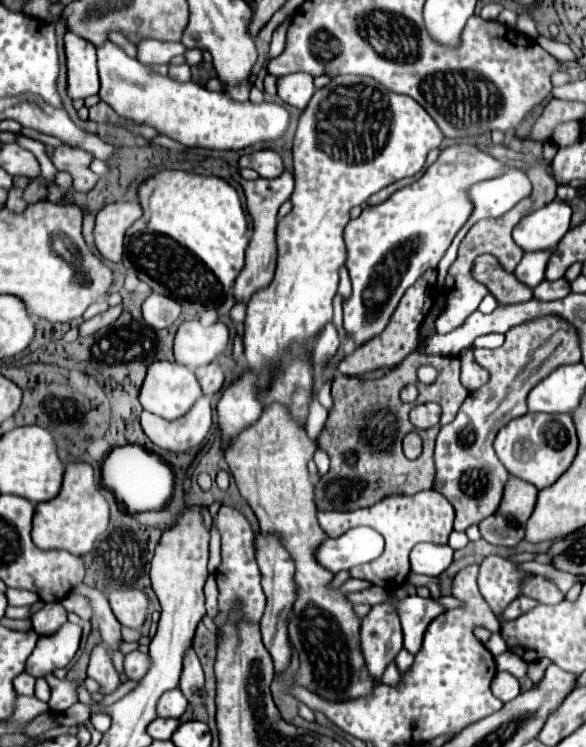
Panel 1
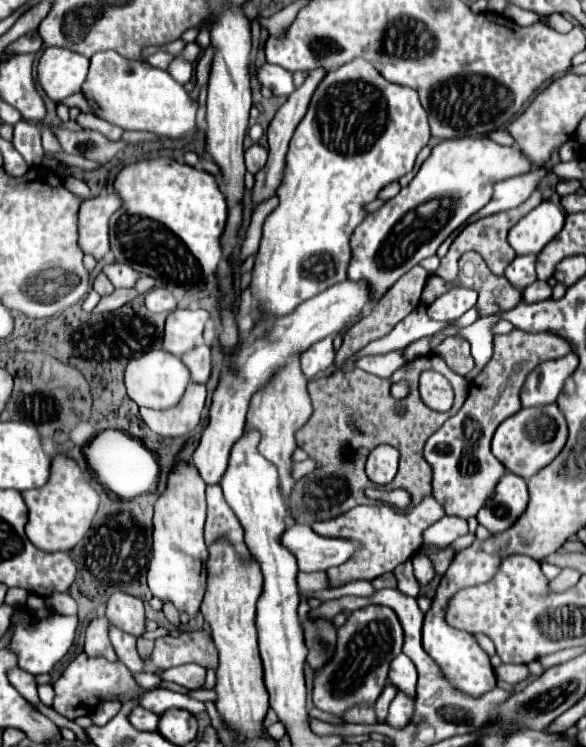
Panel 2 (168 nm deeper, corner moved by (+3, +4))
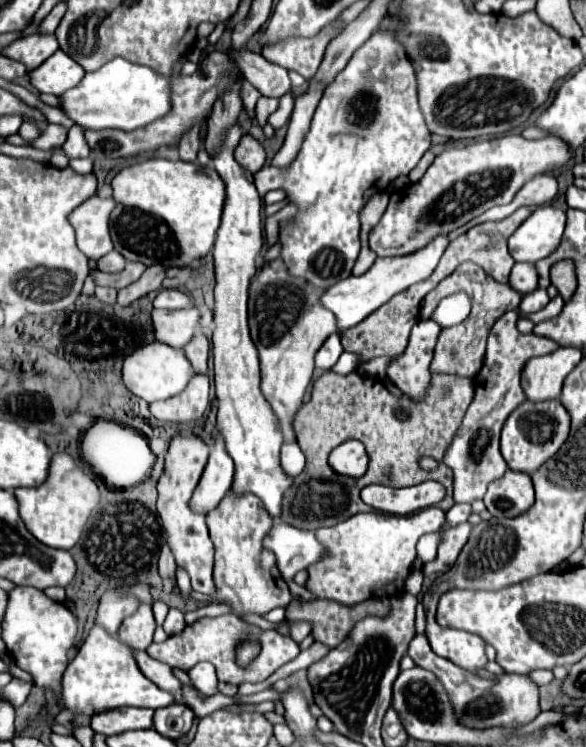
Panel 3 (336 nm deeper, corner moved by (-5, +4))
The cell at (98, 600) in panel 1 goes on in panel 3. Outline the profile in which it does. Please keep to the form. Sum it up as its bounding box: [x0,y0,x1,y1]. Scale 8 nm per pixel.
[134,652,184,704]

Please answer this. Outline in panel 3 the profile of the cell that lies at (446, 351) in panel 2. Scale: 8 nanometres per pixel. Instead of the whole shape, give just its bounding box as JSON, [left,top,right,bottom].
[420,262,522,378]

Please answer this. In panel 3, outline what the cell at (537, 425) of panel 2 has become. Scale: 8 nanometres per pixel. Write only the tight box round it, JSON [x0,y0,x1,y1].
[502,400,570,474]

